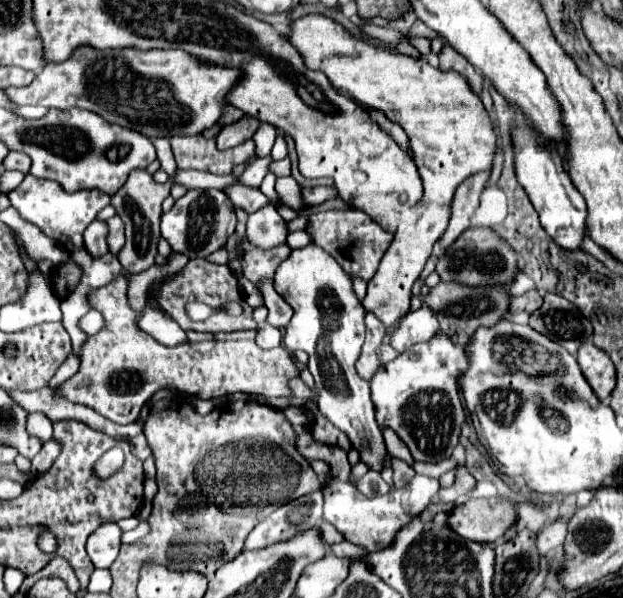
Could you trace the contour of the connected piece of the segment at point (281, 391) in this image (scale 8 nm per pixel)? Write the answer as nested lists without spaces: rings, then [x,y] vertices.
[[[119,276],[115,282],[89,294],[91,306],[103,312],[107,326],[83,344],[81,368],[57,388],[57,396],[89,406],[117,424],[135,422],[143,404],[161,388],[175,388],[201,400],[223,398],[235,392],[263,398],[293,396],[289,380],[295,378],[299,370],[291,356],[285,354],[285,348],[261,350],[253,340],[185,342],[175,348],[167,348],[133,324],[135,314],[127,306],[125,292],[127,280],[125,276]]]

